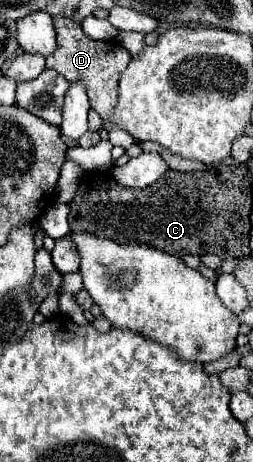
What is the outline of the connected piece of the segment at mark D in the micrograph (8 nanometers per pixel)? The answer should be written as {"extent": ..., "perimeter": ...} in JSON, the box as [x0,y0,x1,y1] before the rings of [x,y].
{"extent":[47,16,135,148],"perimeter":[[[55,16],[53,18],[53,26],[57,30],[57,48],[55,48],[53,54],[47,56],[47,68],[57,70],[69,82],[83,82],[85,88],[87,88],[87,96],[89,96],[91,108],[103,118],[105,130],[109,132],[109,142],[113,146],[129,148],[131,144],[135,144],[131,134],[127,130],[123,130],[121,126],[113,126],[109,122],[109,118],[111,118],[111,114],[115,110],[115,104],[117,104],[117,84],[119,84],[119,78],[121,78],[123,70],[131,62],[129,52],[119,44],[119,40],[93,40],[93,38],[89,38],[83,32],[81,22],[75,22],[71,18]]]}

